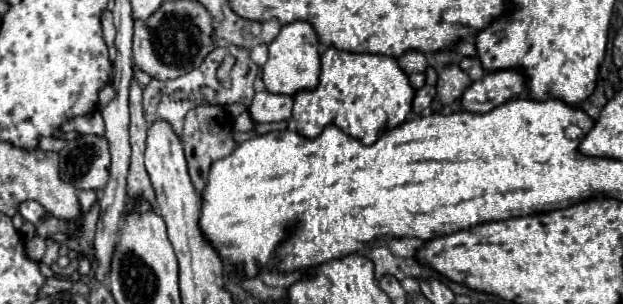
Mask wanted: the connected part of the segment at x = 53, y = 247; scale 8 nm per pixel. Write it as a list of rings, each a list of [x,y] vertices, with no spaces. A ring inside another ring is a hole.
[[[48,236],[46,238],[46,246],[48,246],[48,250],[46,250],[46,256],[42,258],[42,262],[46,262],[48,266],[52,266],[52,264],[56,264],[56,260],[58,260],[58,252],[60,252],[60,244],[52,238],[52,236]]]

